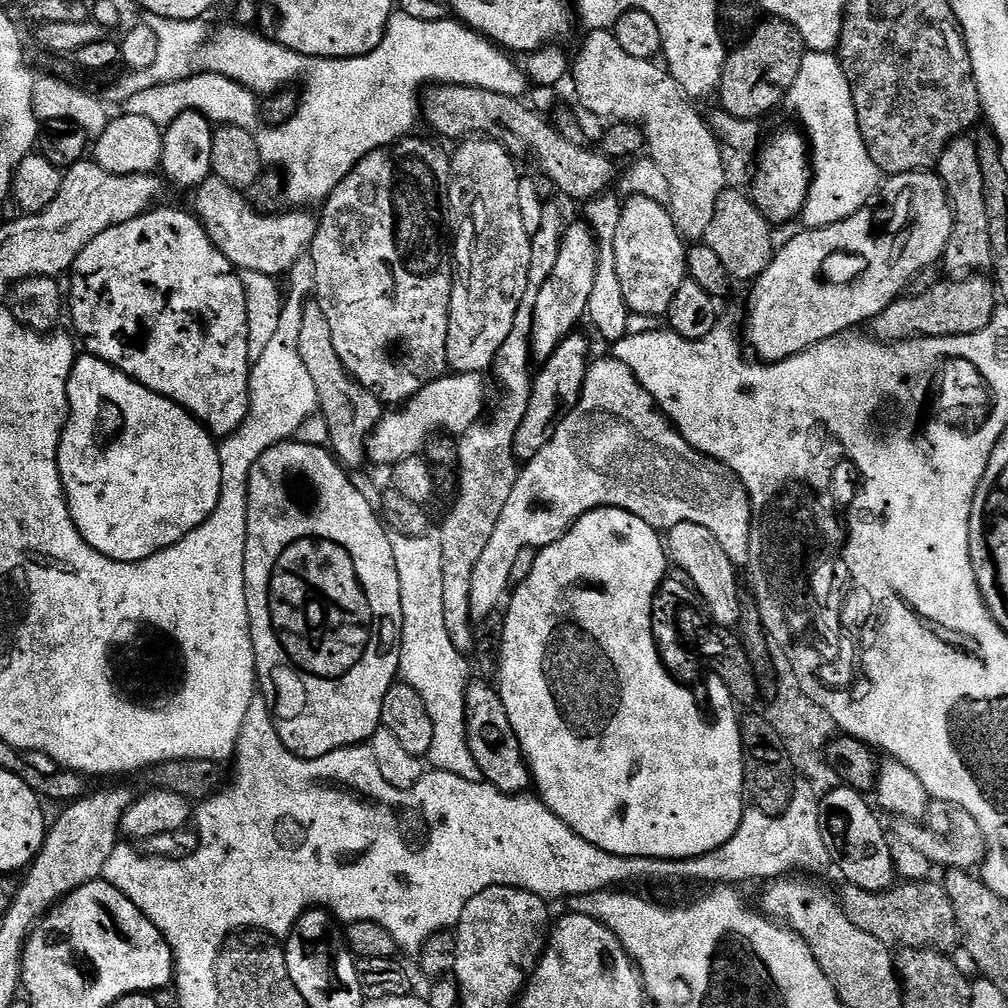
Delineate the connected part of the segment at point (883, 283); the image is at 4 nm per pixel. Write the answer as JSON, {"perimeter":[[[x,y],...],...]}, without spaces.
{"perimeter":[[[935,171],[907,172],[897,176],[888,176],[883,181],[878,193],[878,199],[869,203],[868,207],[863,208],[862,211],[854,213],[850,218],[846,218],[842,222],[834,222],[833,224],[812,226],[804,231],[808,232],[798,233],[793,240],[788,240],[781,248],[779,245],[775,249],[770,266],[766,266],[763,274],[751,285],[752,293],[748,296],[748,317],[744,320],[742,336],[746,341],[747,347],[749,349],[752,347],[760,355],[757,357],[764,362],[787,360],[788,357],[797,356],[808,348],[817,347],[822,341],[829,340],[832,336],[839,336],[841,332],[855,329],[857,326],[867,325],[878,314],[882,314],[882,310],[890,307],[895,300],[901,299],[902,293],[908,287],[910,278],[914,278],[914,274],[918,274],[920,268],[930,268],[939,265],[943,261],[944,251],[952,234],[951,202],[948,200],[948,194],[944,189],[943,182]]]}

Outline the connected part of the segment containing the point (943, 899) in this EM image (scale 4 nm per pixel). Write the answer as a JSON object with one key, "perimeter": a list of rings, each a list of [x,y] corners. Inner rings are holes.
{"perimeter":[[[900,882],[887,892],[871,892],[858,886],[848,884],[838,892],[840,909],[866,934],[878,938],[878,942],[895,946],[897,949],[930,948],[945,954],[951,953],[952,947],[960,944],[958,918],[954,906],[939,883],[933,882]]]}

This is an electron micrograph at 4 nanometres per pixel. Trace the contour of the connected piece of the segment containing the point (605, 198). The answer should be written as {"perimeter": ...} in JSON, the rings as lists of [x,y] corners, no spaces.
{"perimeter":[[[607,192],[587,201],[584,206],[586,208],[585,216],[583,216],[585,223],[591,226],[592,232],[599,242],[599,270],[594,280],[593,293],[590,294],[587,317],[609,344],[615,344],[629,333],[628,322],[632,319],[625,299],[622,298],[622,286],[618,283],[617,267],[614,261],[614,239],[621,221],[623,205],[617,195],[615,195],[616,197],[612,195]]]}

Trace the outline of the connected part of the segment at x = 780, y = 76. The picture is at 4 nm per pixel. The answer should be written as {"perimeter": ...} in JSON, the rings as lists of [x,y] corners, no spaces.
{"perimeter":[[[765,19],[743,44],[727,53],[718,89],[719,107],[739,120],[759,121],[771,108],[781,107],[802,66],[806,49],[795,28],[784,20]]]}

